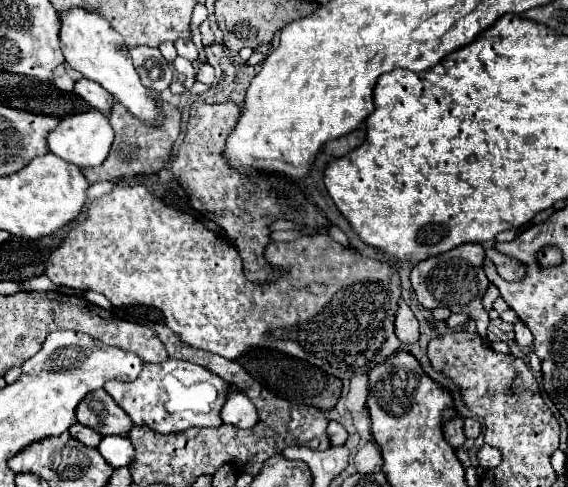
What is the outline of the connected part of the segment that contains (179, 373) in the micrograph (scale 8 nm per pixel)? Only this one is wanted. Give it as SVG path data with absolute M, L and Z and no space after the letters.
M167 359L155 365L145 363L135 381L109 381L103 389L131 417L135 427L147 425L157 433L175 433L191 427L219 427L223 423L221 407L231 393L231 385L219 375L197 363L177 359Z

